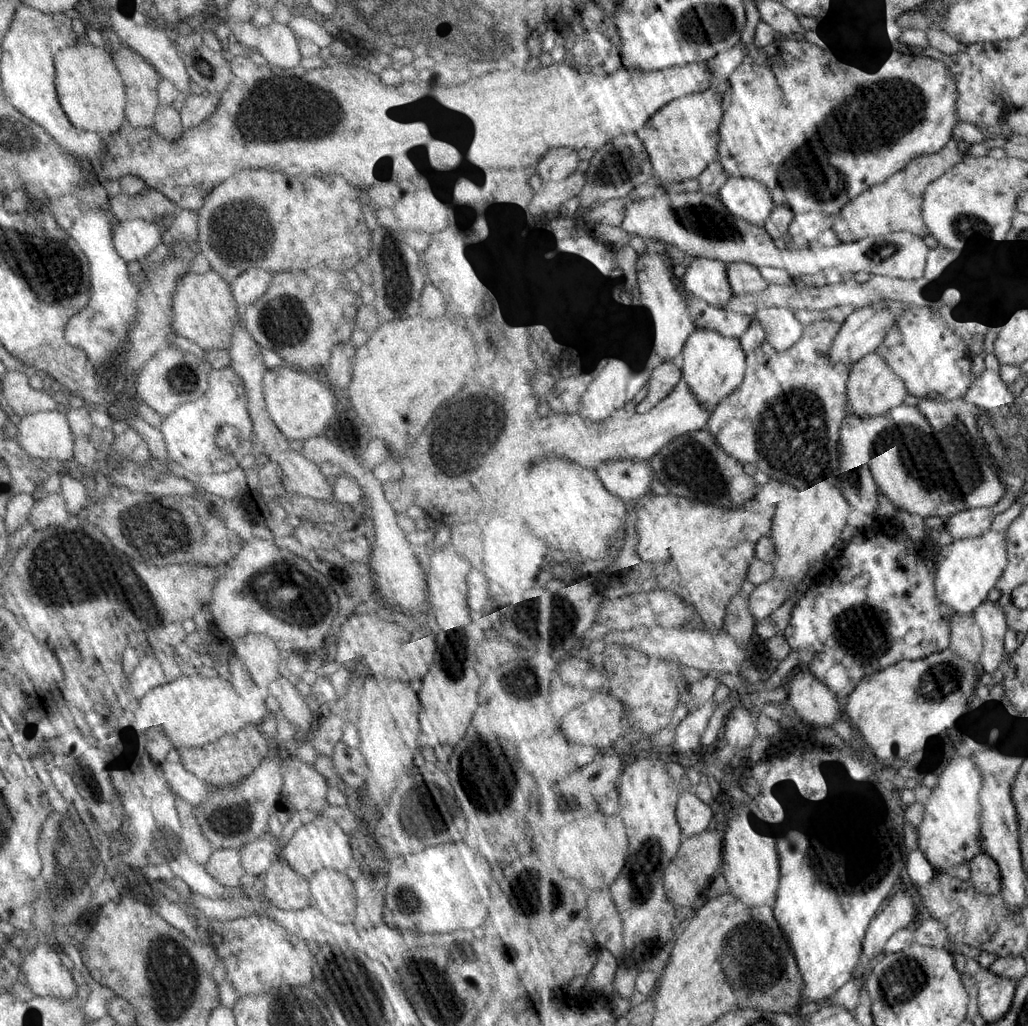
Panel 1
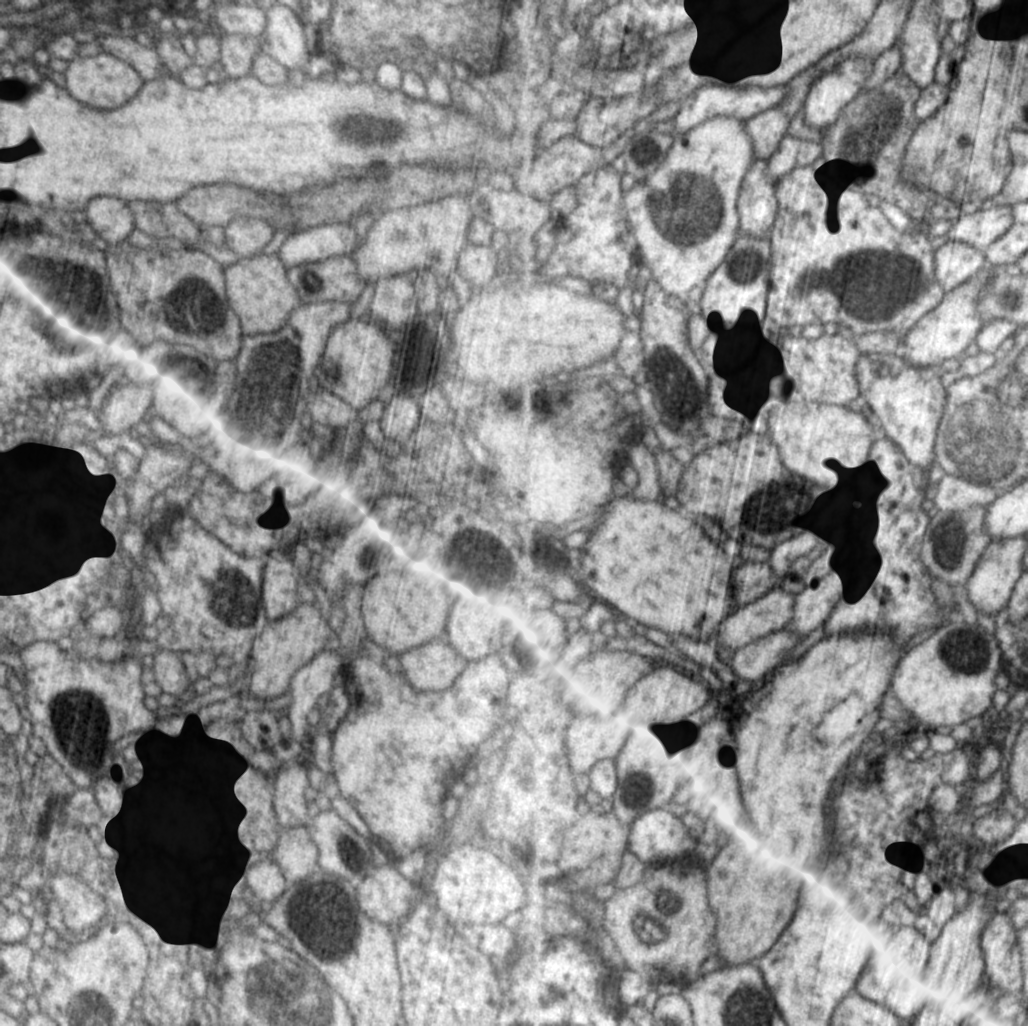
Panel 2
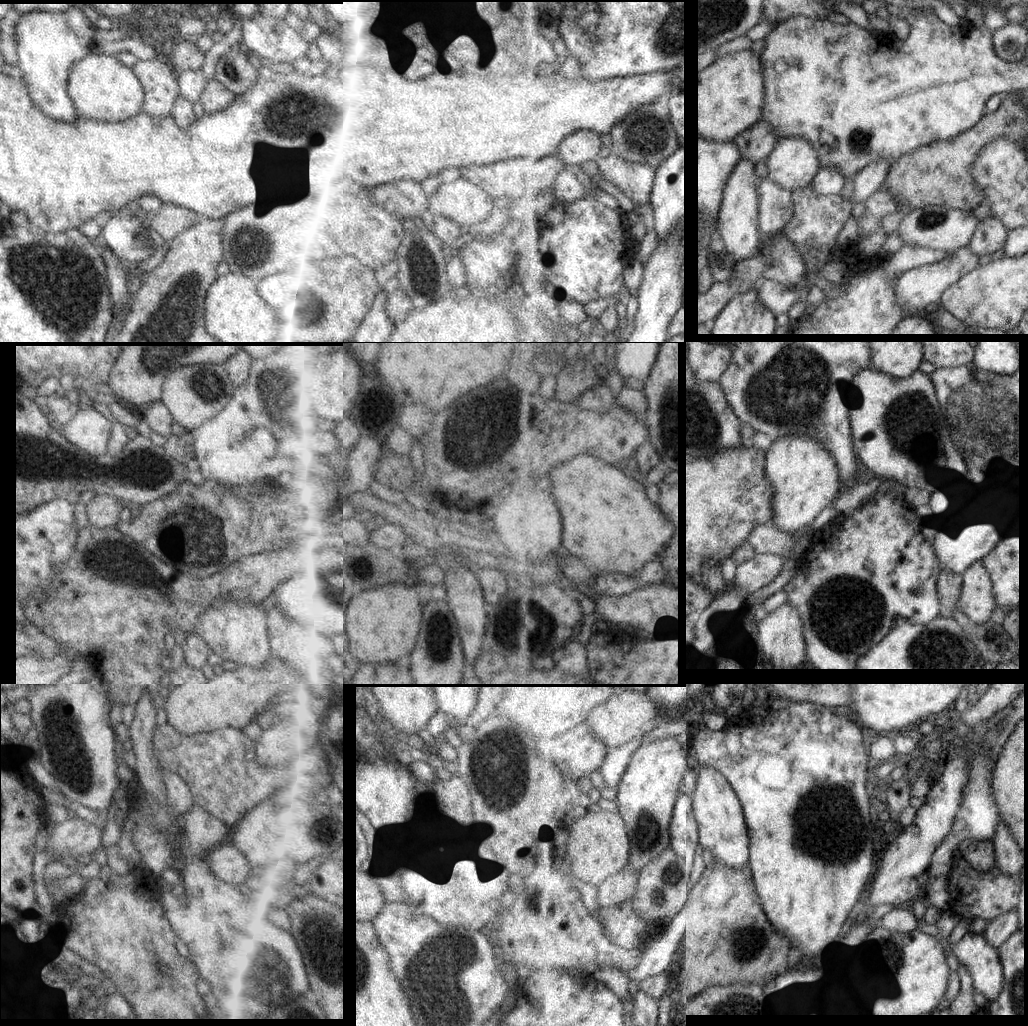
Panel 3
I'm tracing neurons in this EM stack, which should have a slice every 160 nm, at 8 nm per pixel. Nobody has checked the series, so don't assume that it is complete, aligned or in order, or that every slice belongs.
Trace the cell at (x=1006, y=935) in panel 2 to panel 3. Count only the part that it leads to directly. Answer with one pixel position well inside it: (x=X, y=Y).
(x=985, y=962)

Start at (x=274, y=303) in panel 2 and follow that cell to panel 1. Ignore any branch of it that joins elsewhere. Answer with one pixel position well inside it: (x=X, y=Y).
(x=201, y=309)

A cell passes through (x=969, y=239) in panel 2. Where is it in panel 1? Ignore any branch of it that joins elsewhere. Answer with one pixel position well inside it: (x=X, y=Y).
(x=697, y=223)

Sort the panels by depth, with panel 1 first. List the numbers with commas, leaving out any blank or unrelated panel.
1, 3, 2

